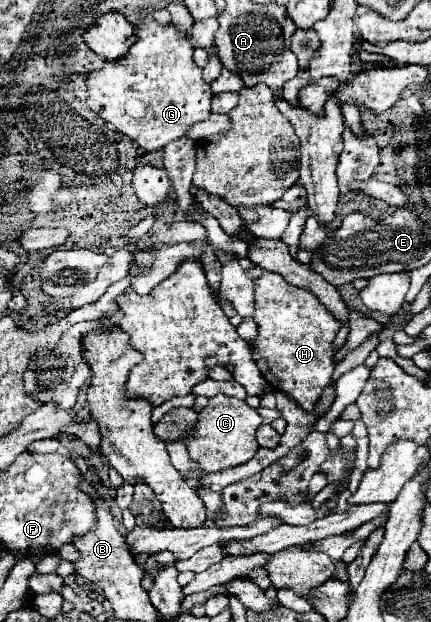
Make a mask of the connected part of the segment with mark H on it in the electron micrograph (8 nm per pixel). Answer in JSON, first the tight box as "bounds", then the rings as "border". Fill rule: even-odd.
{"bounds":[250,270,342,412],"border":[[[264,270],[262,276],[254,280],[254,294],[254,322],[258,324],[258,336],[250,346],[252,358],[274,390],[288,394],[302,410],[312,412],[322,398],[324,388],[334,384],[334,338],[342,322],[332,318],[332,312],[308,288],[292,286],[284,282],[280,274]]]}

